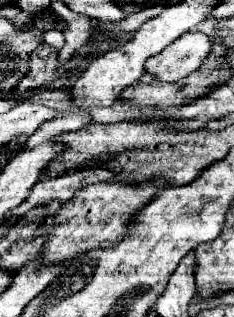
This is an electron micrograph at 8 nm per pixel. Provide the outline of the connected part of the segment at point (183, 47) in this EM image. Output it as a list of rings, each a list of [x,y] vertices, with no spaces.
[[[187,32],[173,44],[151,56],[145,64],[145,72],[153,74],[161,82],[177,82],[183,76],[195,72],[211,50],[211,40],[201,32]]]

